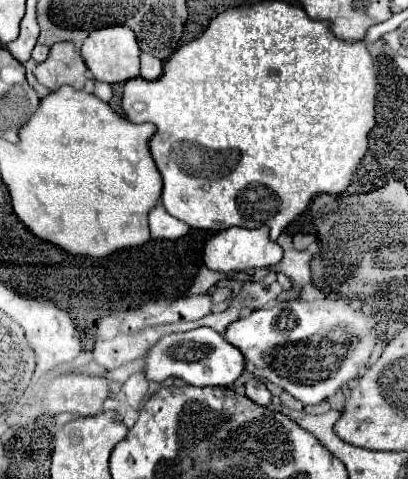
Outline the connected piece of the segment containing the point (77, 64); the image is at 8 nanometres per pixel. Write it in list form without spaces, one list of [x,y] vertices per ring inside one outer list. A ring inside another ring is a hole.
[[[68,41],[54,43],[50,47],[50,55],[44,63],[36,65],[34,75],[38,83],[46,89],[56,91],[62,85],[70,85],[74,89],[82,89],[88,81],[88,67],[76,47]]]

